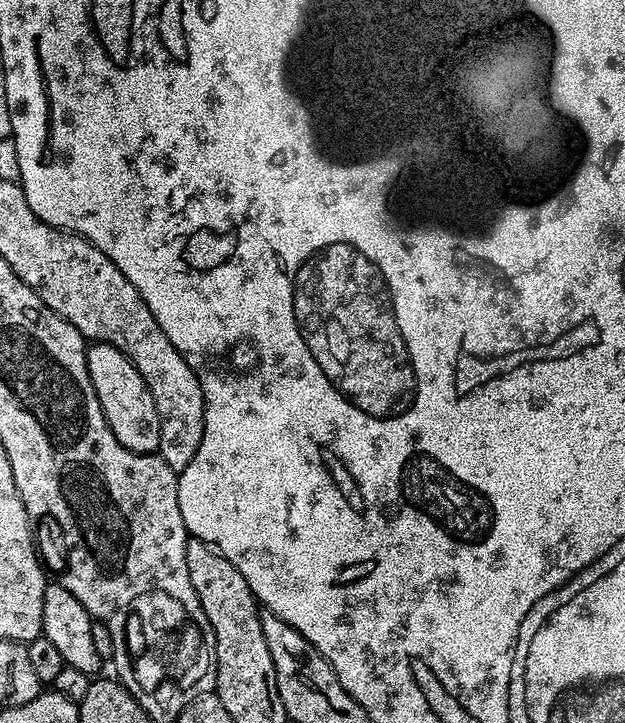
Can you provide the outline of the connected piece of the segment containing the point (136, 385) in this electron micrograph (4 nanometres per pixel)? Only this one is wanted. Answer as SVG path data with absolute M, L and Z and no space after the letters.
M95 341L87 349L87 369L90 370L91 384L98 394L99 404L111 432L131 452L144 455L155 453L160 447L160 415L145 380L117 347Z

